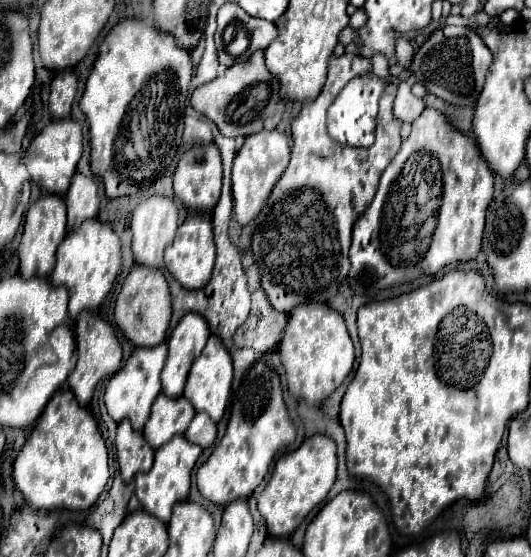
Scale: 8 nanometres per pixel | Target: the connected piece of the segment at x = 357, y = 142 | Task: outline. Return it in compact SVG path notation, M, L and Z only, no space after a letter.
M372 72L364 78L356 78L356 80L348 82L328 108L328 134L340 144L368 148L374 142L378 98L380 98L384 86L386 86L386 80L374 76Z

